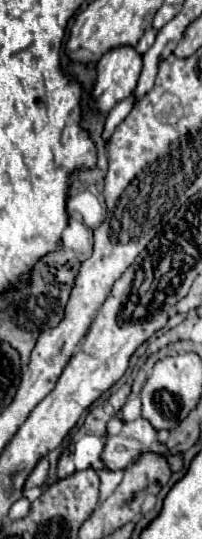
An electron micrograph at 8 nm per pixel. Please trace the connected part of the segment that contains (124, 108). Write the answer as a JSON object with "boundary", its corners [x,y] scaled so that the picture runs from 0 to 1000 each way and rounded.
{"boundary":[[[649,173],[629,184],[589,187],[589,191],[559,199],[559,206],[530,213],[530,228],[520,228],[520,243],[510,243],[510,258],[520,258],[520,262],[550,254],[559,239],[639,213],[639,206],[658,202],[658,191],[668,191],[668,173]]]}

